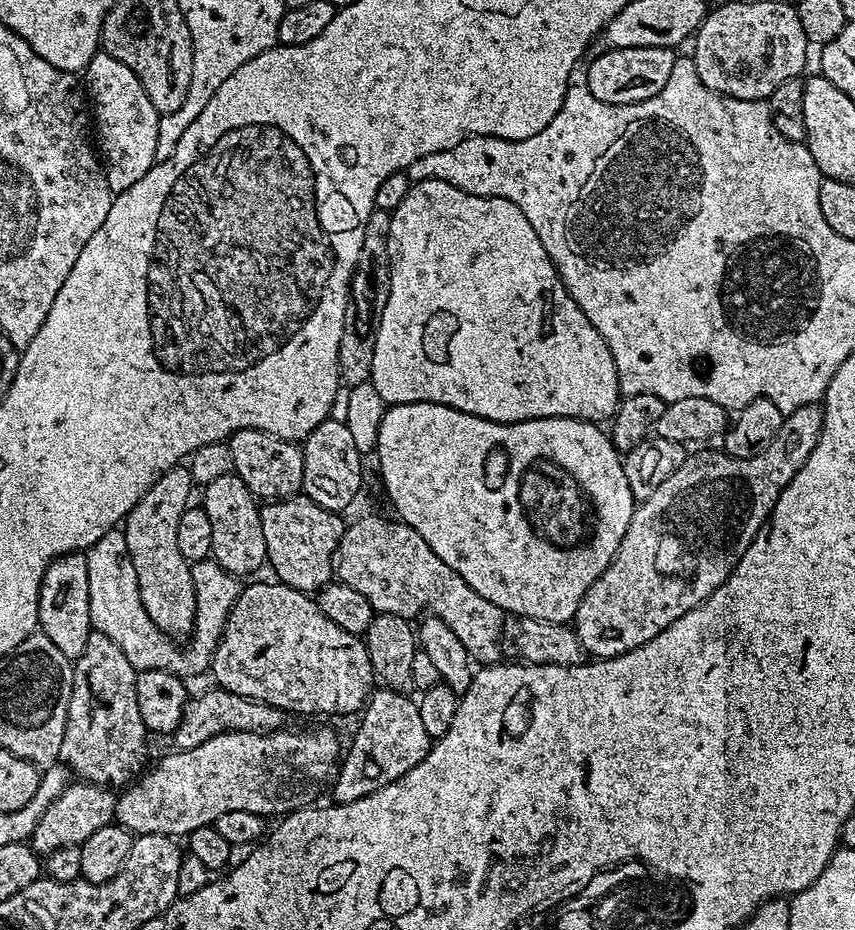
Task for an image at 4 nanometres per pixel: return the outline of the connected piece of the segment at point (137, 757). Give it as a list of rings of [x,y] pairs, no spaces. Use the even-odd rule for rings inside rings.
[[[95,630],[88,633],[86,650],[72,665],[72,693],[60,751],[60,760],[69,773],[77,772],[81,781],[120,790],[141,771],[146,729],[134,694],[136,673],[126,654],[106,634]]]

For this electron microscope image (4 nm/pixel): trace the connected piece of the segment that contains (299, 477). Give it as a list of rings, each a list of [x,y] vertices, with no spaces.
[[[253,428],[233,432],[226,443],[232,455],[234,472],[240,476],[252,495],[261,501],[286,500],[303,489],[304,449],[299,443]]]

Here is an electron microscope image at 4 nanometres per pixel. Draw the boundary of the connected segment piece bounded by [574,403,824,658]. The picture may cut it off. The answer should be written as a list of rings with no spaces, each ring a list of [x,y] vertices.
[[[819,403],[807,404],[785,415],[782,430],[774,434],[774,442],[754,458],[735,460],[723,450],[685,455],[682,466],[678,466],[650,498],[635,505],[630,526],[626,526],[626,534],[610,566],[592,583],[590,590],[586,590],[574,617],[576,637],[585,653],[596,658],[626,654],[650,642],[650,638],[662,634],[666,626],[678,622],[682,614],[708,600],[740,565],[742,554],[746,554],[760,527],[768,523],[782,490],[794,474],[802,470],[806,458],[810,458],[823,421],[823,407]]]

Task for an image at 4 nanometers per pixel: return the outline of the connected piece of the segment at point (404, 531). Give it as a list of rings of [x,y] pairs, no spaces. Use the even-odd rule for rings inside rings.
[[[364,516],[361,520],[356,520],[345,527],[340,545],[336,548],[336,559],[334,561],[334,576],[339,583],[350,586],[353,590],[358,590],[366,602],[370,602],[373,613],[394,614],[405,618],[419,617],[420,608],[425,608],[425,613],[437,616],[450,630],[454,630],[455,636],[466,646],[469,656],[473,661],[487,666],[495,664],[501,659],[500,648],[502,652],[502,637],[506,632],[506,613],[494,602],[486,602],[482,594],[478,594],[461,576],[430,546],[426,546],[426,538],[418,534],[418,530],[411,528],[409,524],[395,522],[396,524],[387,524],[380,516]]]

